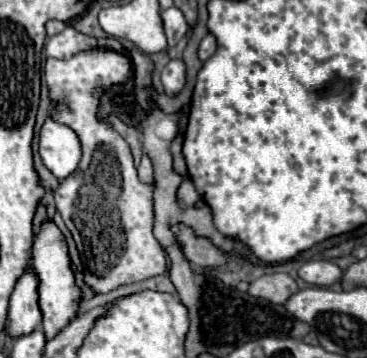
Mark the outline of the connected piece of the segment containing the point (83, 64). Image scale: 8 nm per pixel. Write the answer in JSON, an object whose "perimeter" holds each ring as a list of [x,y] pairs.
{"perimeter":[[[93,48],[71,60],[49,58],[45,80],[55,102],[51,118],[75,130],[83,146],[77,174],[65,178],[55,190],[57,210],[69,228],[83,264],[83,280],[95,294],[107,294],[121,284],[141,282],[167,270],[165,250],[153,236],[153,186],[137,178],[131,148],[109,122],[97,120],[101,94],[115,84],[125,84],[133,74],[127,54]]]}

